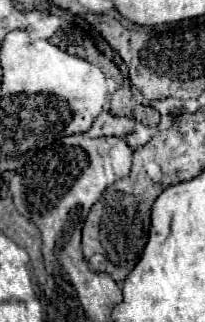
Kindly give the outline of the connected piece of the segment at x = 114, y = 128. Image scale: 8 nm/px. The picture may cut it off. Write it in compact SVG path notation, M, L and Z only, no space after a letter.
M103 111L97 119L95 119L95 123L93 123L93 127L89 129L89 137L107 137L107 135L117 135L117 137L123 137L125 133L129 133L131 129L133 129L133 125L135 125L135 121L133 119L129 119L129 117L115 117L115 115L111 115L109 111Z

